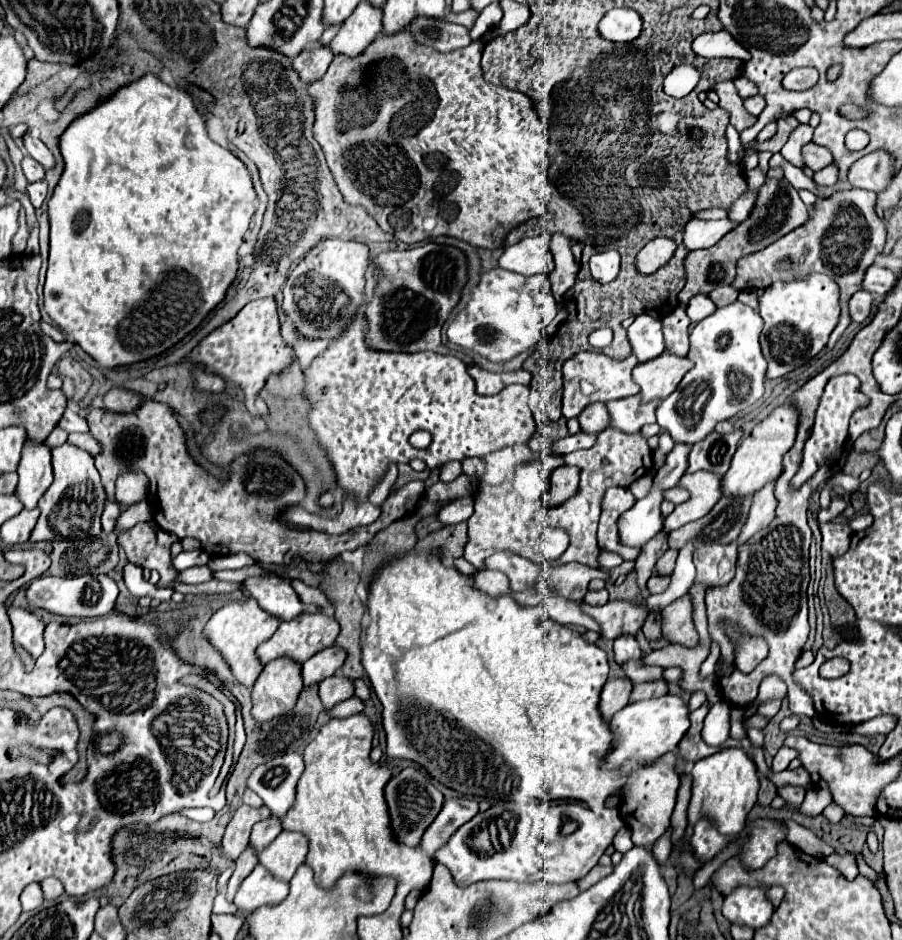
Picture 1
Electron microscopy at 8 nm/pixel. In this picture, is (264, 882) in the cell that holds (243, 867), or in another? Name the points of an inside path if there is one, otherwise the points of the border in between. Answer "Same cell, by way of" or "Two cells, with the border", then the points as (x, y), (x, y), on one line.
Two cells, with the border (233, 903), (239, 886), (258, 864)

